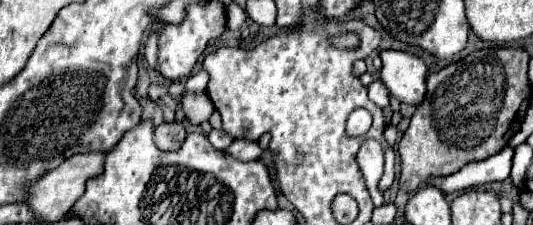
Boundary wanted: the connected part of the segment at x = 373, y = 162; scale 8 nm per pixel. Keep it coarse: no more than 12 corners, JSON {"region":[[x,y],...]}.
{"region":[[364,140],[358,166],[374,206],[384,204],[378,190],[384,152],[376,140]]}

